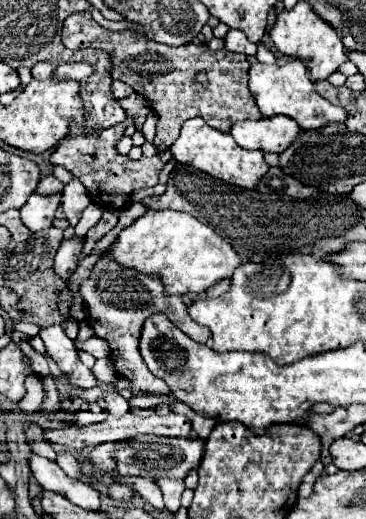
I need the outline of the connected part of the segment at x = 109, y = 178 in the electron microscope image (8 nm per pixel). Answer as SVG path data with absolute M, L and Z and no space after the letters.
M86 116L80 122L72 122L68 138L64 138L50 156L52 164L60 164L72 174L76 174L86 186L94 204L104 208L122 208L128 204L128 196L146 186L158 184L158 172L172 158L169 150L152 157L143 156L141 160L131 160L128 156L118 154L116 140L124 134L124 126L112 126L108 130L88 130Z

